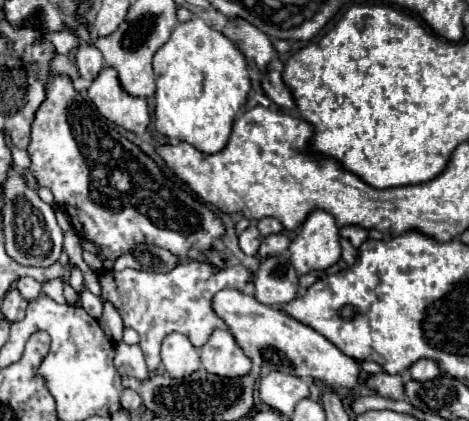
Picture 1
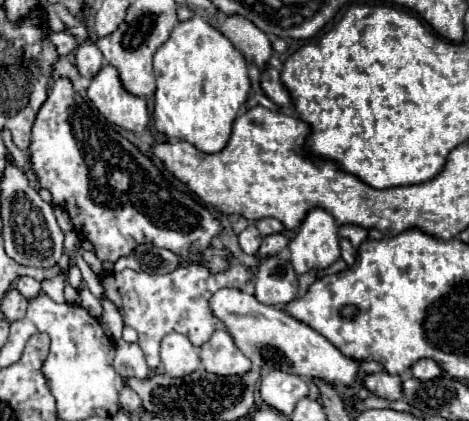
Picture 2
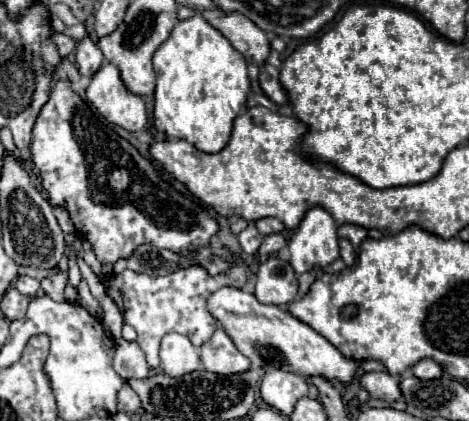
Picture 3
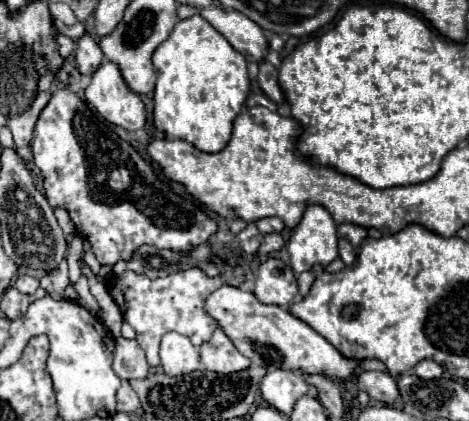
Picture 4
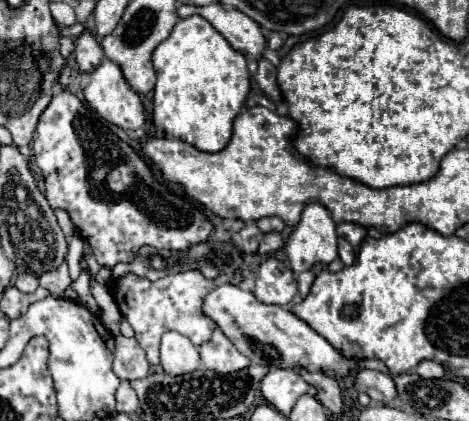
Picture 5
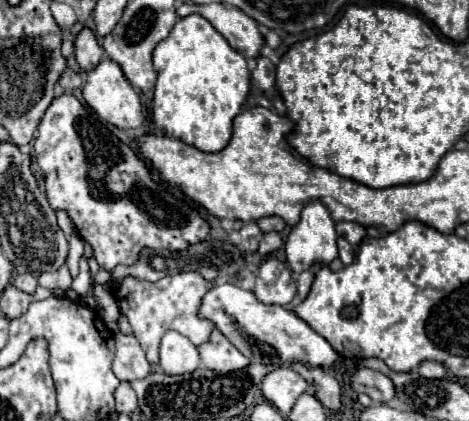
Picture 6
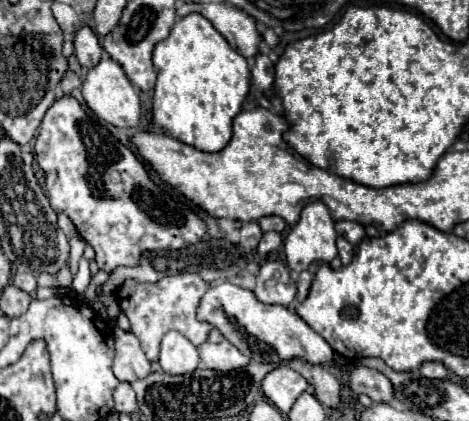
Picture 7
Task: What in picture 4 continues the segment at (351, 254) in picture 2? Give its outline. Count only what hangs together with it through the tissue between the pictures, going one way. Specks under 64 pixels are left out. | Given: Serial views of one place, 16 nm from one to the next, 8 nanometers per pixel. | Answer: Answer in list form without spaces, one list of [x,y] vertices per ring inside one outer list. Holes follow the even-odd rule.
[[[340,238],[340,240],[338,240],[338,248],[340,248],[340,258],[344,260],[344,264],[346,264],[346,266],[352,266],[354,260],[356,260],[356,250],[354,250],[354,246],[352,246],[348,240]]]

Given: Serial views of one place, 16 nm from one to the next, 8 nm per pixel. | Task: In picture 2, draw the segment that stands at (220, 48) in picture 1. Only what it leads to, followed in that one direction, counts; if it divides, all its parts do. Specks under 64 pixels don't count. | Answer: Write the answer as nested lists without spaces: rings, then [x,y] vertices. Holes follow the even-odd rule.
[[[194,16],[186,22],[180,22],[172,30],[168,42],[162,44],[154,54],[154,74],[156,74],[154,126],[156,130],[166,134],[168,138],[186,140],[200,152],[206,152],[206,154],[220,152],[228,144],[234,118],[238,116],[250,92],[250,78],[246,68],[248,66],[240,50],[236,50],[234,44],[220,30],[204,22],[204,18]]]

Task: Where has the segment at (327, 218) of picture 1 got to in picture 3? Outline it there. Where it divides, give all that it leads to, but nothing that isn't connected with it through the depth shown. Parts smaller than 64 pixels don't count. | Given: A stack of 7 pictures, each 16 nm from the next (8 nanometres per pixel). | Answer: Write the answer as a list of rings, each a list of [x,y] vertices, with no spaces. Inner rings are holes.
[[[310,208],[288,244],[290,264],[296,274],[326,268],[338,256],[338,226],[324,208]]]

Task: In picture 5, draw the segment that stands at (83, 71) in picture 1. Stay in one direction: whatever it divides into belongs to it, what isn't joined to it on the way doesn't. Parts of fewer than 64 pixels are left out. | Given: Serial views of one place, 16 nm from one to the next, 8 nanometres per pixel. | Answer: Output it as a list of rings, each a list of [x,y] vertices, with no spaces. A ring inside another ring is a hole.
[[[84,30],[84,34],[76,40],[74,54],[76,54],[76,62],[78,62],[78,68],[82,74],[90,74],[104,58],[100,44],[88,30]]]

